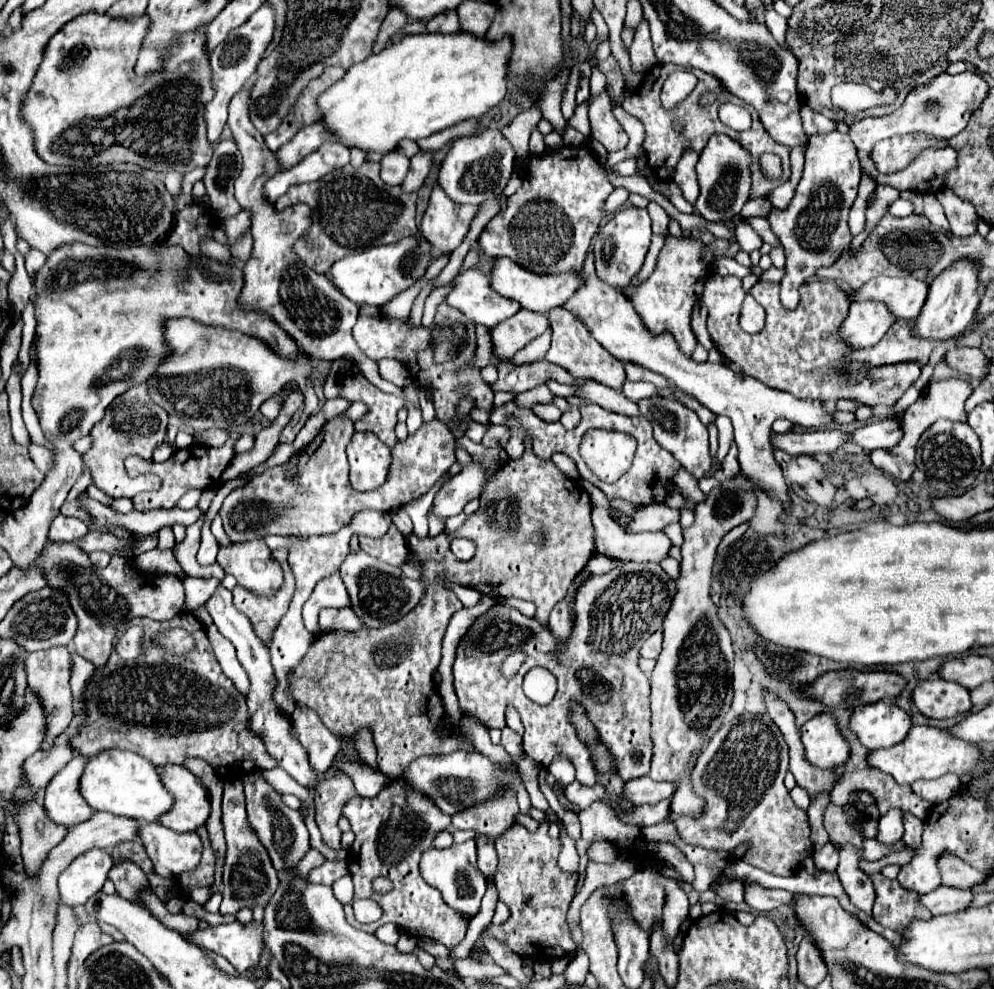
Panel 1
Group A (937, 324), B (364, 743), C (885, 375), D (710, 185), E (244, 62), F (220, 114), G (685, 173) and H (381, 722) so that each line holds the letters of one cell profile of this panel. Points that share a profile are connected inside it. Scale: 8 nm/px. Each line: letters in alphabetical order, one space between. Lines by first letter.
A
B
C
D
E F
G
H

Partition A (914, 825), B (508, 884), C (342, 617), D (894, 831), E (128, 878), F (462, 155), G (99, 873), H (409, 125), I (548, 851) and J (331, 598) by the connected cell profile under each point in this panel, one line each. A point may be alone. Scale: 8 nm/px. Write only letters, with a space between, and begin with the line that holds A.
A
B I
C
D
E
F
G
H
J

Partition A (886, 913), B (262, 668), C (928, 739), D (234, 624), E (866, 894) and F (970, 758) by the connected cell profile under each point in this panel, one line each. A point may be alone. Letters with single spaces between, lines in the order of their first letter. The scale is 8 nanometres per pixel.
A
B D
C F
E

